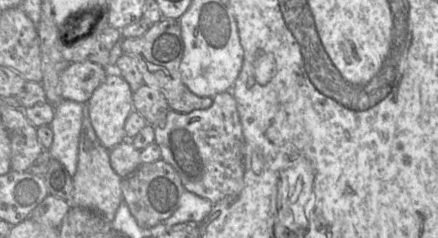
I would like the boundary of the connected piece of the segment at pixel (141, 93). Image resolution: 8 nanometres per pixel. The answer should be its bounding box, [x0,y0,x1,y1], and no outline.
[133,84,170,127]

